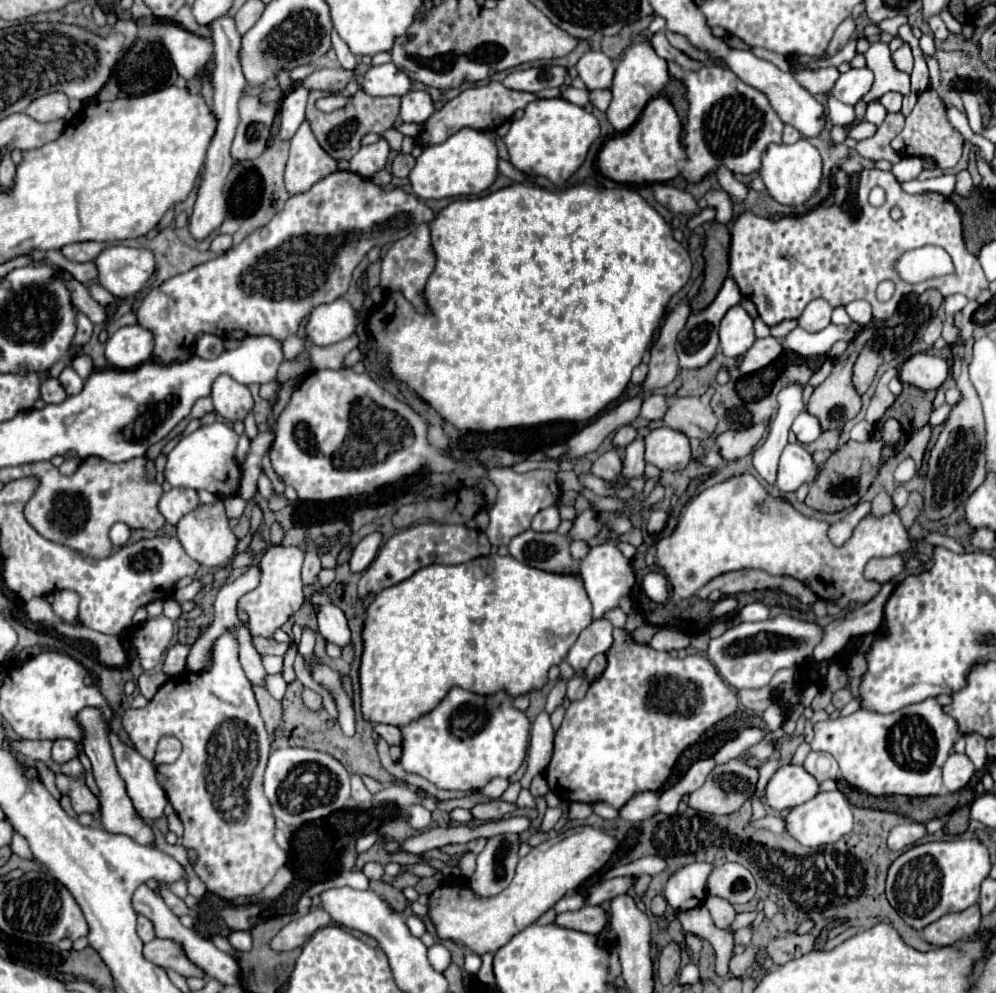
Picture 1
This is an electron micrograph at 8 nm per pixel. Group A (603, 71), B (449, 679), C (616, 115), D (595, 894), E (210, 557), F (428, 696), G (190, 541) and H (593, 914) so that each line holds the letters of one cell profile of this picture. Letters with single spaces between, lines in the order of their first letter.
A
B F
C
D
E G
H

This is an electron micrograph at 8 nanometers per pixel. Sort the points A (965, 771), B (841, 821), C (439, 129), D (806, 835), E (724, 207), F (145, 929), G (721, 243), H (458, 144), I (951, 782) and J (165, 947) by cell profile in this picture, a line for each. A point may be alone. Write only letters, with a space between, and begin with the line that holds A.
A I
B D
C
E
F
G
H
J

